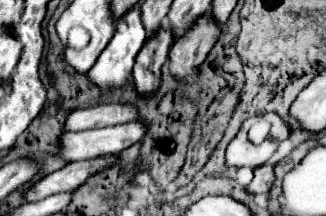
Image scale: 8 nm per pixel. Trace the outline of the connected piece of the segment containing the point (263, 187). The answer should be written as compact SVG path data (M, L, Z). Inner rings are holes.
M264 164L254 170L254 180L246 186L248 194L264 194L272 188L274 184L274 166Z

